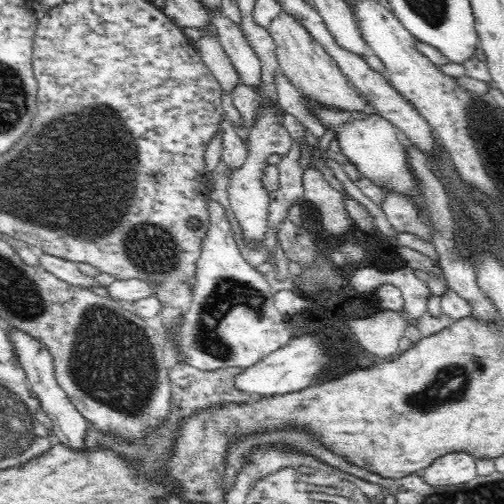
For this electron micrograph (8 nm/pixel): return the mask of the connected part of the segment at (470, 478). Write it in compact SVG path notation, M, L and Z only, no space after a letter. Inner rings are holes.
M452 452L434 460L421 476L432 490L452 492L476 484L476 459L468 452Z

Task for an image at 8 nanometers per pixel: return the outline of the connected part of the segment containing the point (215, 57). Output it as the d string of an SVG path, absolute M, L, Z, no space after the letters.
M201 37L192 40L207 70L216 78L224 93L231 93L241 84L241 78L216 37Z

